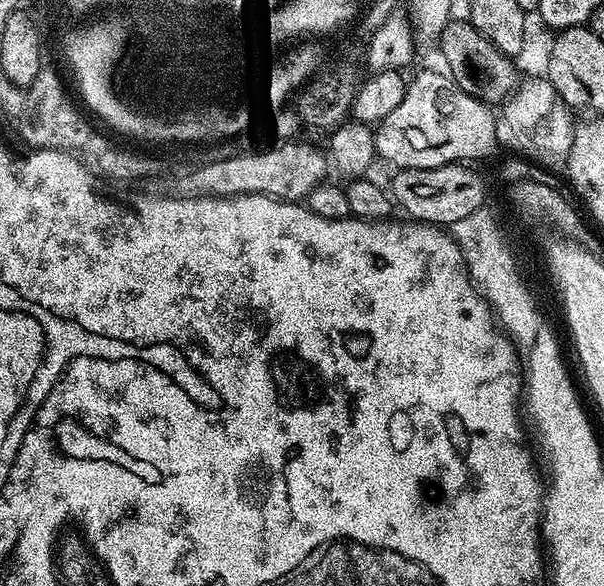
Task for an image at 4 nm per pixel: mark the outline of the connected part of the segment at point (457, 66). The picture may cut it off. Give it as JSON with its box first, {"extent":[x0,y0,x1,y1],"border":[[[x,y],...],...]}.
{"extent":[438,20,520,104],"border":[[[455,20],[443,30],[438,40],[438,47],[447,64],[449,77],[452,77],[460,90],[489,104],[497,104],[516,89],[520,76],[517,76],[513,62],[507,55],[501,53],[492,42],[471,24],[471,21]]]}

